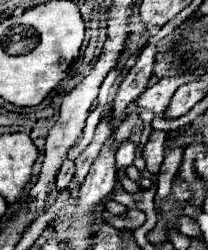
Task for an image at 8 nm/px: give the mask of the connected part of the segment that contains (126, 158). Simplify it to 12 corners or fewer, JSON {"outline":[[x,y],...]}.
{"outline":[[125,141],[115,155],[115,167],[125,169],[133,163],[137,145]]}

